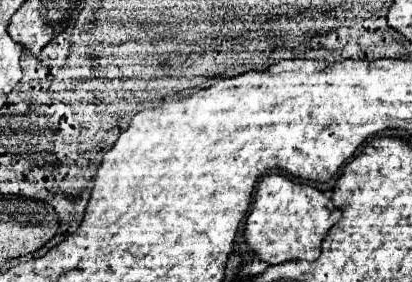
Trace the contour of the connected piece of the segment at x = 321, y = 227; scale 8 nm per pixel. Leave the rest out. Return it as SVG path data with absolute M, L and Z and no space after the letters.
M265 175L257 187L253 211L245 223L245 241L249 251L269 265L305 259L315 261L321 255L321 243L329 229L339 223L341 211L321 191L297 185L283 175Z

